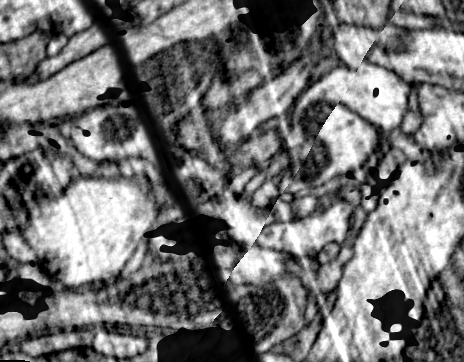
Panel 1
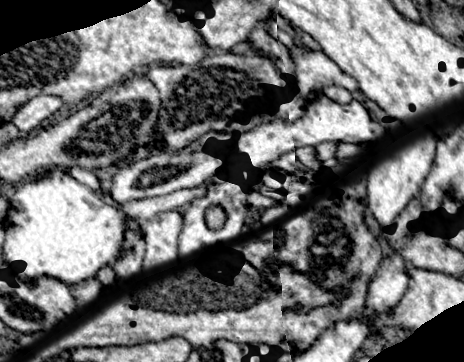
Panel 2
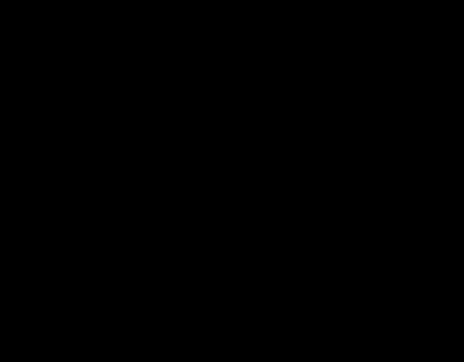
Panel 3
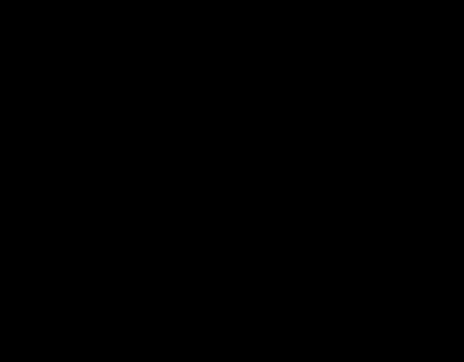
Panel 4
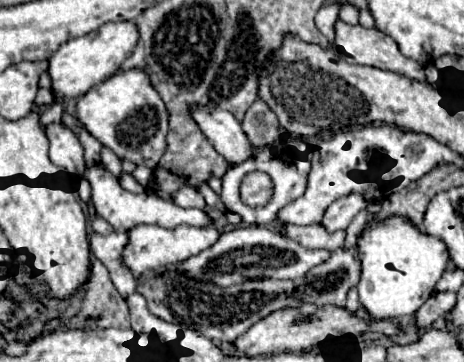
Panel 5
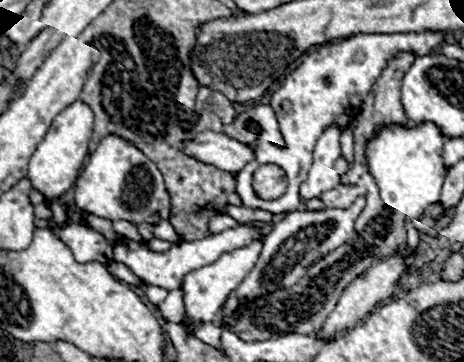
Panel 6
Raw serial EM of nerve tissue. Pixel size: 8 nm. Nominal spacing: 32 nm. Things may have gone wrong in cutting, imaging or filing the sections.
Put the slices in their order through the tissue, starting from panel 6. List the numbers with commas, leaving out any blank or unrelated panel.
6, 5, 2, 1

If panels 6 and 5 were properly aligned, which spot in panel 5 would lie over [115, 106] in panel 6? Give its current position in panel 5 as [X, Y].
[162, 44]

